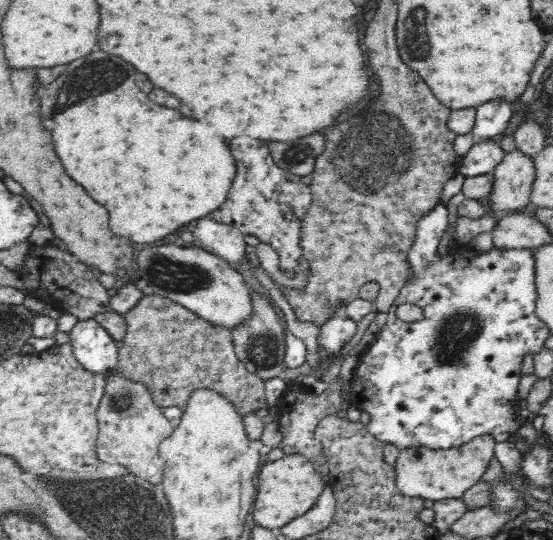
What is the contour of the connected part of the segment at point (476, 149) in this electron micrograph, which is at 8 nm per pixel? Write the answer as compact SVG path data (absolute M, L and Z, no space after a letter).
M494 141L478 142L460 159L458 173L465 178L493 173L495 166L502 162L505 154L503 148Z

